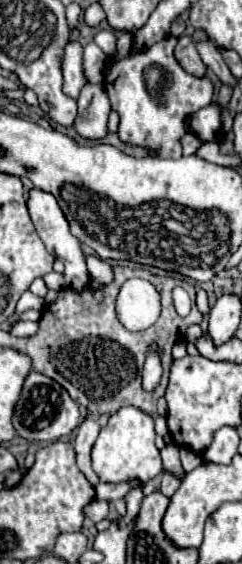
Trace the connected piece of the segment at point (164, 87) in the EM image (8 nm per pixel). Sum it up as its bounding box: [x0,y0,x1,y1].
[94,30,212,158]

